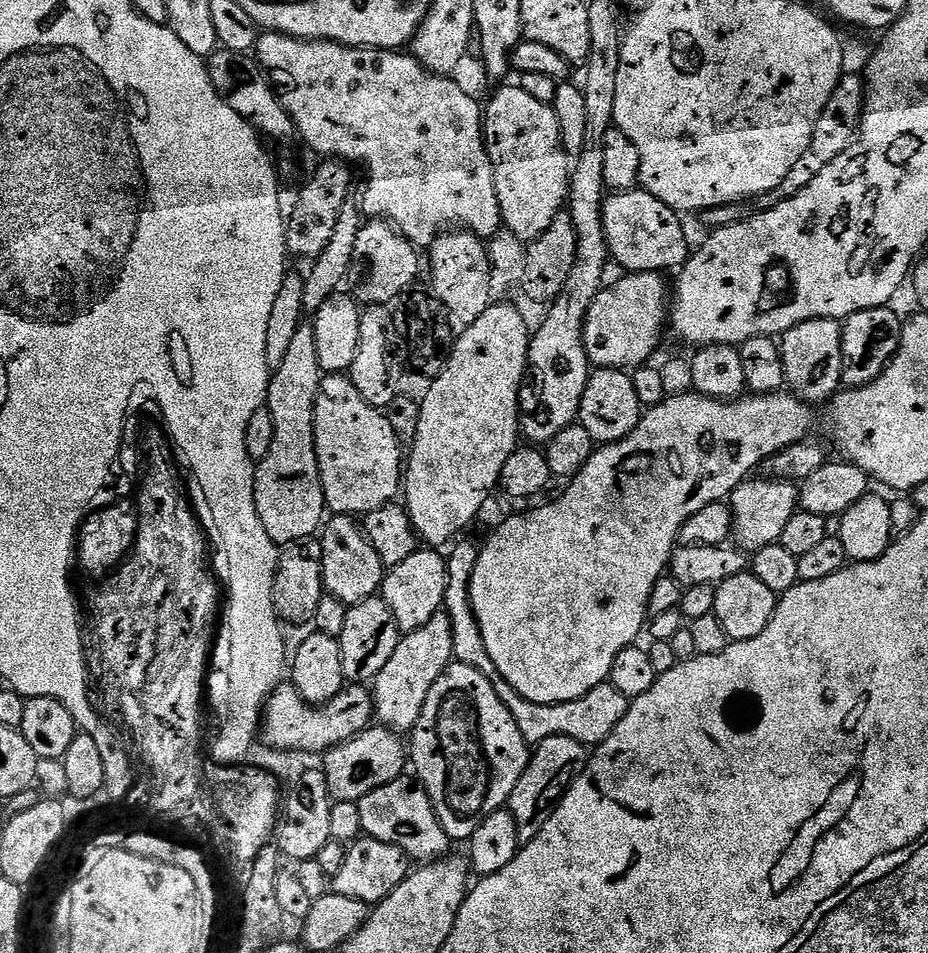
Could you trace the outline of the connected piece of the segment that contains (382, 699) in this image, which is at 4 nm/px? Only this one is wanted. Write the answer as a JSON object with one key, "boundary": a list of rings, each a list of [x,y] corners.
{"boundary":[[[443,610],[417,632],[401,635],[399,646],[394,654],[390,654],[390,662],[382,666],[374,681],[375,719],[397,734],[411,733],[422,714],[422,706],[426,706],[426,694],[430,694],[430,686],[434,686],[448,665],[453,663],[453,650],[454,634],[450,618]]]}

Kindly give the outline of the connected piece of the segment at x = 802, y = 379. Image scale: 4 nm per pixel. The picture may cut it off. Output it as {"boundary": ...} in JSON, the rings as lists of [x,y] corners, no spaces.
{"boundary":[[[807,320],[784,333],[779,341],[784,379],[787,387],[799,396],[805,404],[817,406],[831,401],[841,391],[842,374],[842,334],[844,329],[839,320]]]}

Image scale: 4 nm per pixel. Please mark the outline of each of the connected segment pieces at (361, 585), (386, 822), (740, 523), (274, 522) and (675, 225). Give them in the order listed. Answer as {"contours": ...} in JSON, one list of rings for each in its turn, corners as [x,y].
{"contours":[[[[333,515],[323,525],[322,545],[323,587],[327,595],[351,606],[371,600],[379,593],[384,583],[384,563],[378,558],[378,550],[374,550],[364,537],[363,527],[353,517]]],[[[401,778],[386,782],[386,786],[378,786],[378,790],[366,794],[366,798],[358,803],[365,837],[390,842],[413,861],[420,860],[416,862],[431,862],[449,851],[450,841],[446,830],[436,819],[436,811],[426,790],[415,779]]],[[[749,478],[739,484],[730,497],[732,535],[735,547],[741,552],[754,554],[771,544],[779,544],[782,530],[798,511],[800,493],[791,480]]],[[[304,322],[290,341],[290,350],[286,350],[282,366],[271,373],[268,381],[266,411],[274,418],[274,446],[270,446],[270,454],[259,461],[256,469],[258,518],[262,526],[266,526],[266,534],[270,534],[278,546],[296,546],[311,541],[326,520],[314,434],[314,410],[321,379],[316,335],[311,323]]],[[[639,186],[631,192],[609,195],[602,210],[603,233],[606,234],[609,257],[622,268],[621,271],[630,274],[661,273],[668,268],[682,268],[691,255],[692,248],[688,246],[686,230],[681,220],[681,213]]]]}

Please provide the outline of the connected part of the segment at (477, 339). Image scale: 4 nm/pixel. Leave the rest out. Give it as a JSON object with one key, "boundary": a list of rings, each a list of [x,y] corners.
{"boundary":[[[493,302],[486,310],[486,314],[482,314],[482,318],[478,318],[478,322],[467,325],[463,329],[464,332],[455,337],[454,343],[446,357],[446,363],[440,375],[431,381],[432,384],[425,394],[424,400],[419,401],[420,405],[420,421],[418,422],[418,434],[416,440],[410,445],[412,457],[407,457],[406,471],[402,476],[402,504],[408,513],[412,529],[415,530],[417,537],[425,545],[440,546],[436,544],[451,545],[453,541],[461,535],[459,534],[463,528],[468,528],[472,524],[472,519],[479,514],[484,508],[484,503],[488,500],[488,492],[497,491],[500,475],[502,474],[502,466],[506,466],[506,458],[510,458],[510,454],[516,451],[518,441],[521,439],[520,431],[520,389],[525,387],[526,373],[529,371],[528,366],[528,342],[530,339],[530,327],[524,321],[524,316],[512,304],[500,304]]]}

